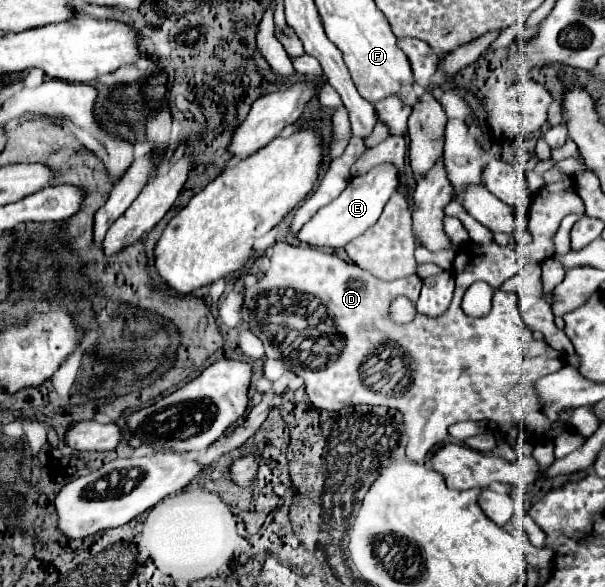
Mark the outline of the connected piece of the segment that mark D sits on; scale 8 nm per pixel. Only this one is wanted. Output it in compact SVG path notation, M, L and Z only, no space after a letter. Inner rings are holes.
M568 178L564 182L544 186L542 194L534 196L534 202L530 206L528 228L532 242L528 246L510 244L506 248L498 246L496 242L486 246L462 246L462 252L458 252L454 258L456 290L446 316L442 316L444 320L426 320L426 316L416 314L416 318L404 326L390 324L390 320L386 320L386 308L382 308L382 304L390 306L390 300L394 296L410 296L410 300L416 302L420 292L420 278L416 274L386 282L354 264L346 264L336 254L324 254L314 248L294 248L278 242L274 246L274 254L270 256L270 272L266 272L260 284L246 288L246 324L264 342L268 358L284 360L288 370L304 378L306 392L316 408L342 410L354 404L382 404L398 408L406 420L406 432L410 438L406 456L412 462L426 460L426 456L448 438L448 428L456 422L466 420L492 420L502 426L518 424L528 432L536 432L540 438L556 438L564 430L564 426L550 422L540 412L534 384L538 378L556 372L564 364L562 354L548 346L544 340L533 337L518 310L518 296L504 292L500 286L508 278L516 276L522 266L536 262L540 264L546 258L554 256L552 238L558 232L562 218L574 212L584 212L584 202L576 192L574 180ZM476 280L482 280L494 288L492 312L484 318L470 318L460 308L464 292ZM298 338L302 338L300 346L294 344Z

